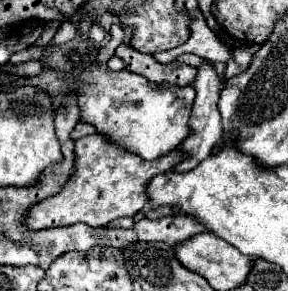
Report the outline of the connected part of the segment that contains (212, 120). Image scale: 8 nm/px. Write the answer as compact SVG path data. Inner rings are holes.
M204 61L198 69L196 69L196 79L194 79L194 89L196 89L196 101L192 105L192 115L190 115L190 129L194 131L184 143L182 143L182 151L186 155L190 155L188 159L180 161L174 169L176 171L190 171L192 167L198 165L198 159L204 161L206 155L210 155L212 147L222 139L222 125L220 125L220 113L218 113L218 97L220 97L220 91L222 91L222 85L224 85L224 79L216 73L214 65L210 61Z

